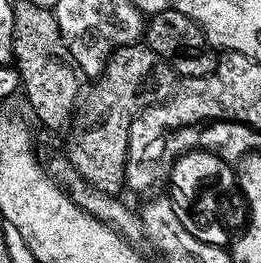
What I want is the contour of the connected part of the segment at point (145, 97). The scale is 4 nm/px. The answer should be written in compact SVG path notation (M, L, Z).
M145 43L129 44L118 48L110 56L110 61L102 70L102 75L93 81L94 89L90 97L81 105L80 111L75 115L69 129L70 137L66 140L64 155L70 161L71 166L82 175L96 190L118 194L123 191L126 183L126 159L128 159L128 134L132 122L143 110L150 108L153 104L160 104L167 100L176 87L176 73L171 61L160 58L147 48Z

